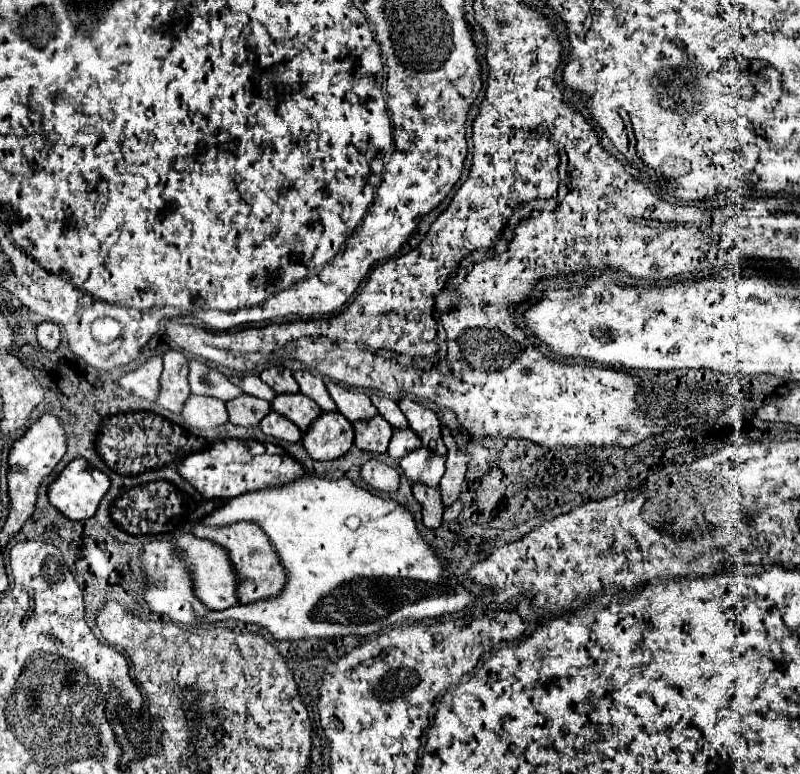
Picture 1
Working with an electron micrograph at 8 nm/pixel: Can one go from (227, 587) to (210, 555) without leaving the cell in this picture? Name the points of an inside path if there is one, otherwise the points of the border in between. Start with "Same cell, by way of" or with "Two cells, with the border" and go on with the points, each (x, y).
Same cell, by way of (220, 572)

